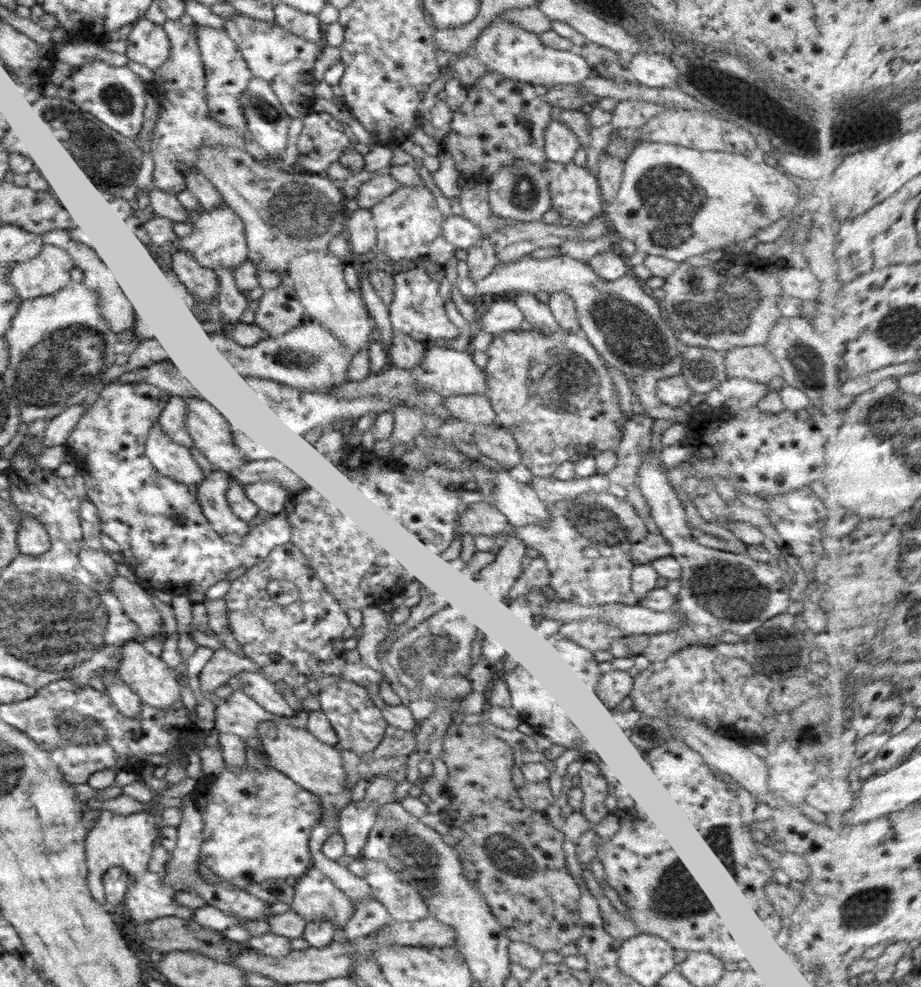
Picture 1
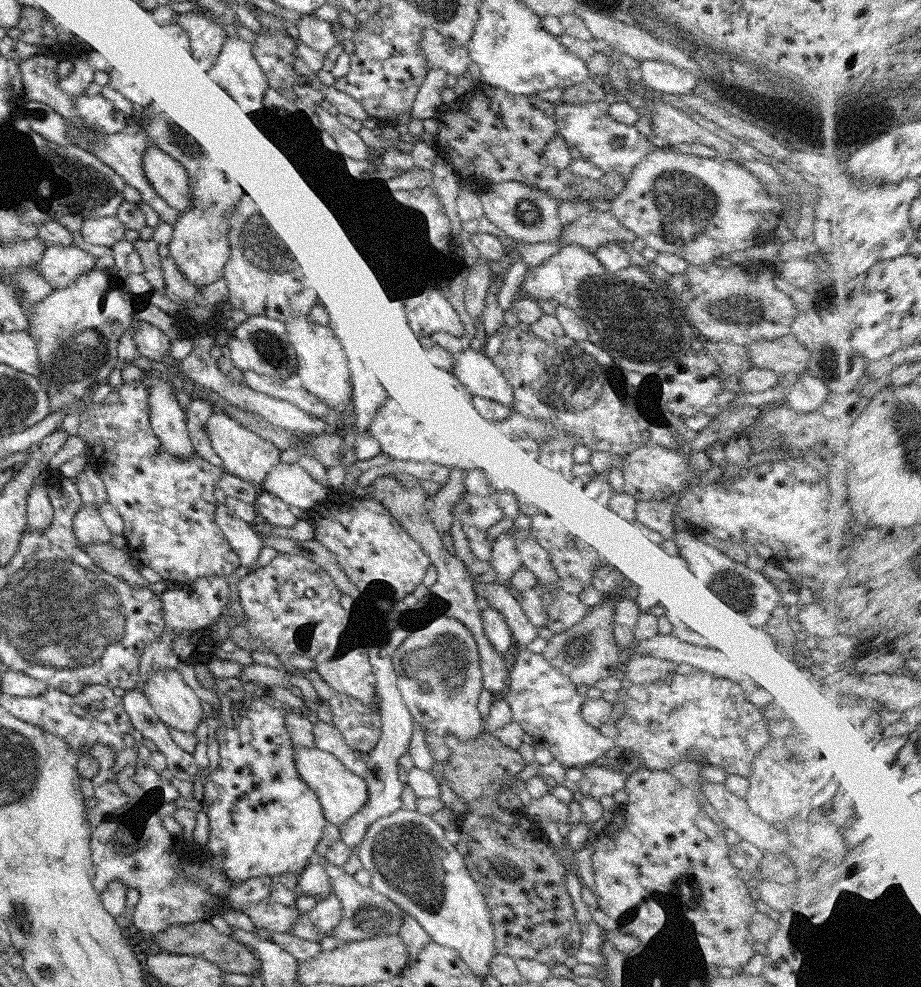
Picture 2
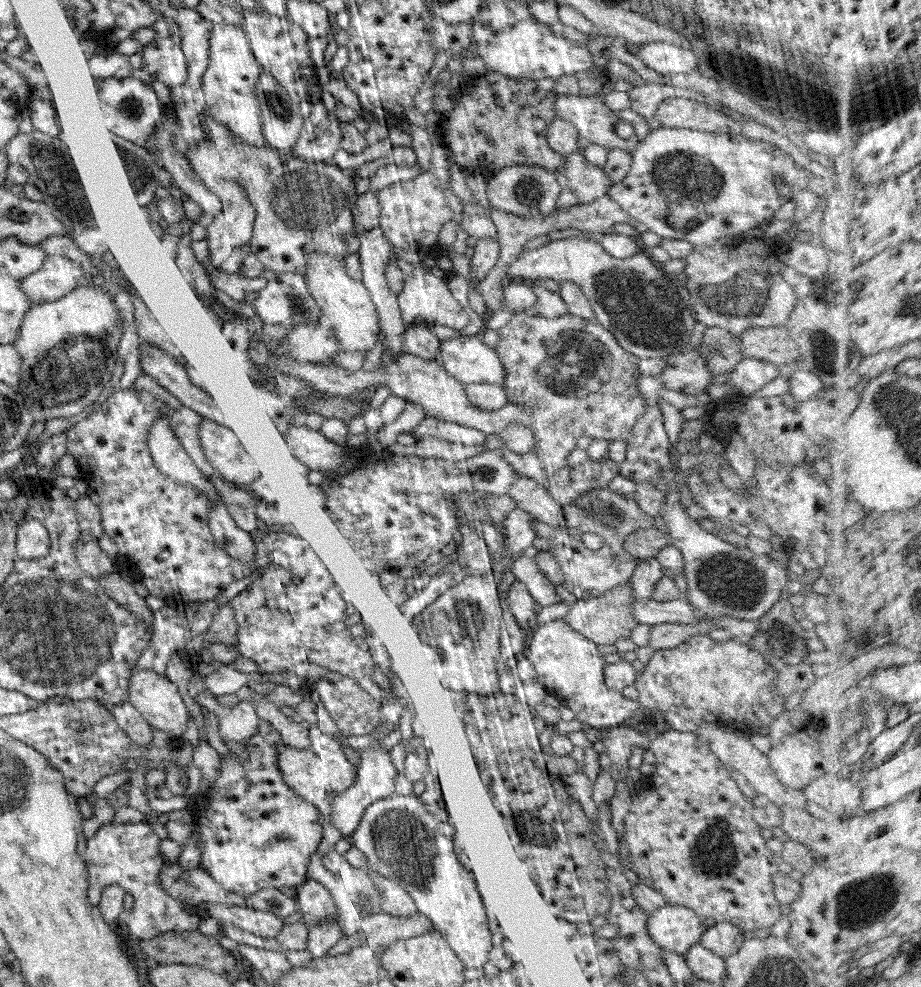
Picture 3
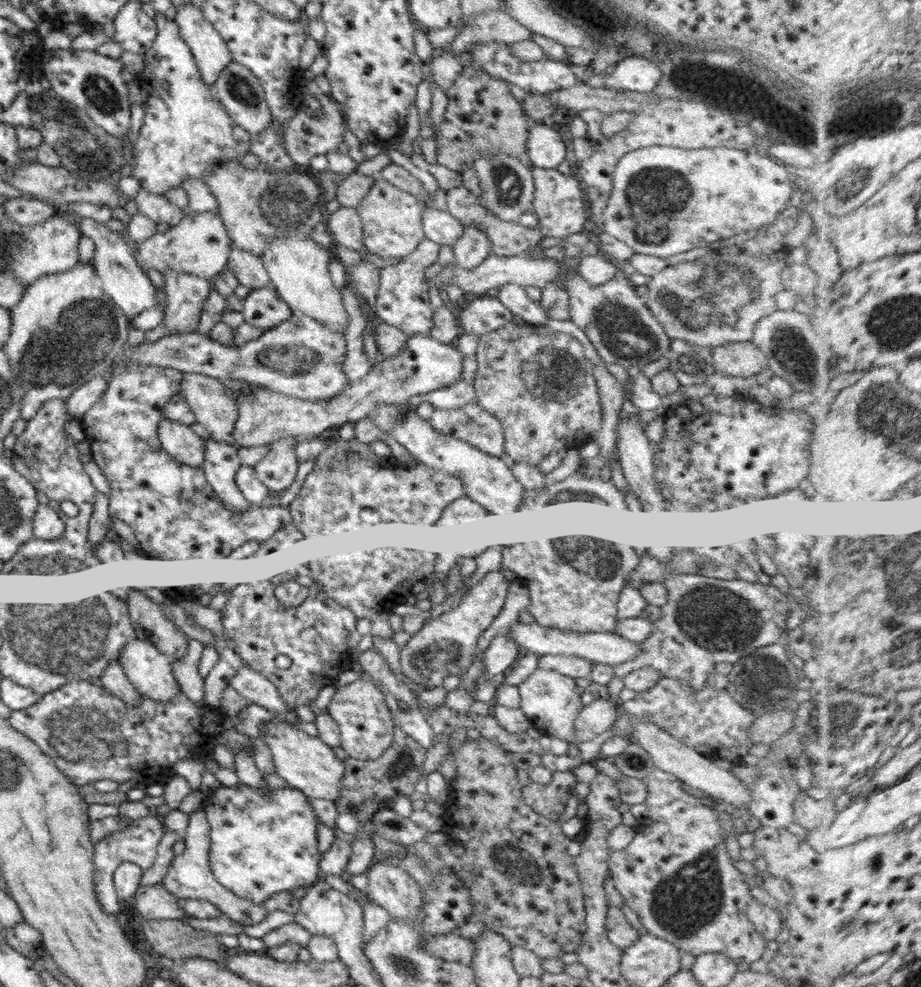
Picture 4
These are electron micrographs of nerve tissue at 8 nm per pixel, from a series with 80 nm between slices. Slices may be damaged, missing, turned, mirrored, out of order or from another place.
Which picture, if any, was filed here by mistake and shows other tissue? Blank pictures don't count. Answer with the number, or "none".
none

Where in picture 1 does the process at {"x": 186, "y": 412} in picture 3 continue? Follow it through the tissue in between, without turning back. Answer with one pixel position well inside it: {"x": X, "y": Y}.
{"x": 173, "y": 419}

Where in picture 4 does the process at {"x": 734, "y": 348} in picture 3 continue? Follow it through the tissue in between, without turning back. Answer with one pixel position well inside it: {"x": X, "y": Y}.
{"x": 693, "y": 364}

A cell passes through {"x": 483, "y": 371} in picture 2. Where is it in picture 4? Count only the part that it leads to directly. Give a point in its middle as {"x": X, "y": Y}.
{"x": 426, "y": 365}

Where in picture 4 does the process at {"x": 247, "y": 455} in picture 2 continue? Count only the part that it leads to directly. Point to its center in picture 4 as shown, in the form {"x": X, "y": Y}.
{"x": 213, "y": 403}

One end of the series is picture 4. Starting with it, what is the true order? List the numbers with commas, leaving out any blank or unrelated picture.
4, 1, 3, 2

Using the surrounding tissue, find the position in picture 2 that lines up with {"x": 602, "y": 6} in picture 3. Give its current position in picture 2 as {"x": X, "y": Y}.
{"x": 597, "y": 19}

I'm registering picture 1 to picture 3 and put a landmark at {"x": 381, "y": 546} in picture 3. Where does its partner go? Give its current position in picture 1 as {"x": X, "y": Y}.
{"x": 362, "y": 575}

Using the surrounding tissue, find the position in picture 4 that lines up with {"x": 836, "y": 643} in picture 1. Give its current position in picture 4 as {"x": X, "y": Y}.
{"x": 824, "y": 671}

